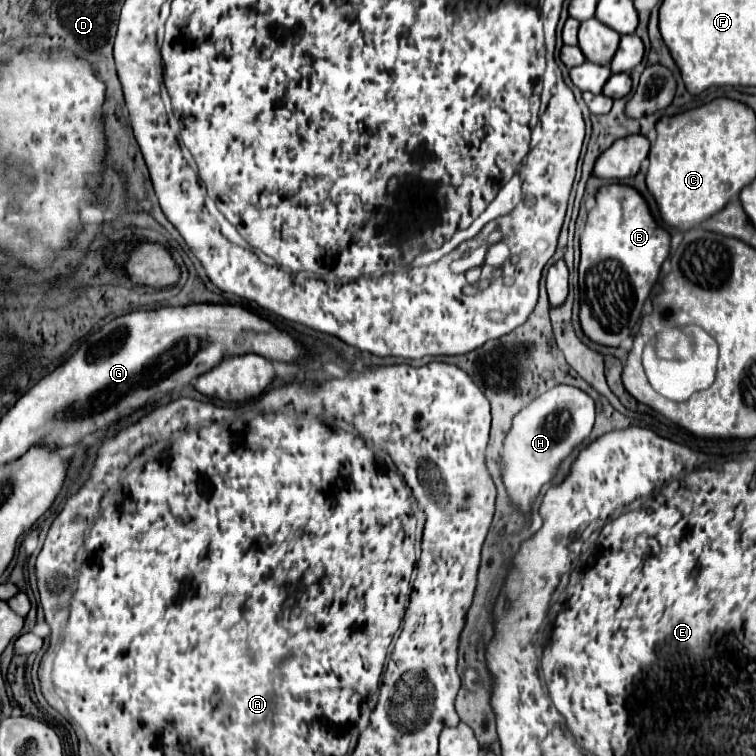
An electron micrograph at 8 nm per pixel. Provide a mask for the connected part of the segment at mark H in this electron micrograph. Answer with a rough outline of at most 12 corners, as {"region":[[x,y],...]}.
{"region":[[555,385],[513,419],[499,463],[529,513],[589,437],[593,399]]}

